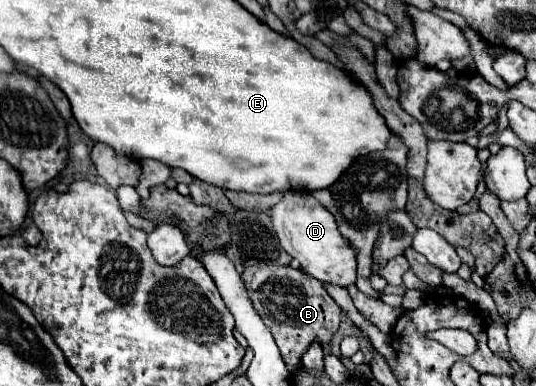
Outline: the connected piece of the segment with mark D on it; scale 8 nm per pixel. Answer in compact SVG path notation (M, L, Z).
M286 191L282 201L270 211L280 247L300 261L300 269L324 285L350 287L356 283L356 251L340 235L336 219L306 191Z

